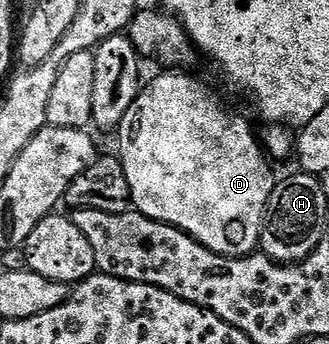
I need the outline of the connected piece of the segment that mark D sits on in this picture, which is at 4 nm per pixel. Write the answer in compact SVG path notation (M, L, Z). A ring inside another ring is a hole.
M164 70L161 76L156 76L152 81L141 87L138 98L130 110L126 110L126 118L122 118L118 129L120 136L120 152L118 159L126 170L126 182L130 182L130 194L132 195L132 208L142 213L146 218L157 220L163 224L174 226L182 230L187 236L193 236L198 243L214 250L214 254L223 256L250 256L260 248L260 231L266 214L266 206L270 202L270 194L278 183L278 176L272 173L273 165L266 155L258 136L252 133L252 128L240 116L235 116L230 109L224 108L224 104L203 84L200 80L188 76L184 70Z

